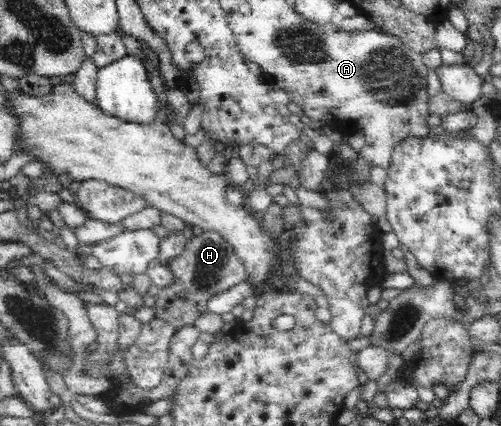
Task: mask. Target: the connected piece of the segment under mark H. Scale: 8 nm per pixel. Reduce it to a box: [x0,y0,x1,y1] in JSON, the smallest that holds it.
[153,231,249,329]

